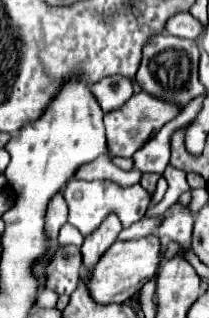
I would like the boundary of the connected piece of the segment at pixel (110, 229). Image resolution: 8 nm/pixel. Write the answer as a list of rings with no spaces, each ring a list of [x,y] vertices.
[[[109,216],[109,220],[105,220],[105,224],[101,224],[101,228],[97,228],[97,232],[93,232],[93,236],[85,238],[85,242],[81,246],[85,270],[91,270],[99,262],[99,258],[117,240],[119,232],[121,232],[121,222],[115,216]]]

